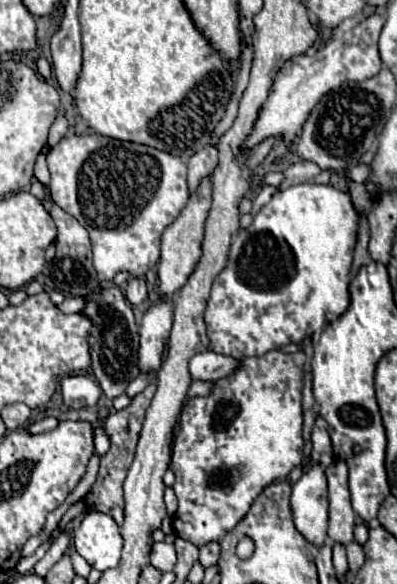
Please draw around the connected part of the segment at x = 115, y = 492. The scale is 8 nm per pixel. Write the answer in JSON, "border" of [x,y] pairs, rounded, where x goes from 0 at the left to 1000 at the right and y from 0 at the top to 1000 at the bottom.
{"border":[[[375,656],[365,663],[365,670],[355,670],[320,700],[310,704],[290,704],[285,711],[275,711],[259,724],[259,735],[270,738],[275,745],[275,755],[280,755],[280,769],[254,783],[254,803],[249,803],[249,813],[244,813],[244,824],[239,830],[229,834],[229,841],[214,848],[214,868],[224,875],[254,875],[264,882],[280,882],[300,899],[310,896],[310,824],[315,824],[315,813],[330,800],[330,789],[335,789],[335,776],[340,776],[340,762],[350,755],[350,741],[355,741],[355,728],[360,728],[360,717],[365,717],[365,704],[385,683],[385,673],[390,673],[390,656]]]}

